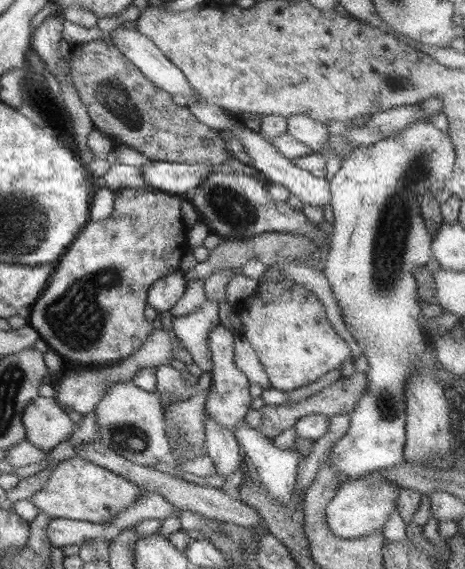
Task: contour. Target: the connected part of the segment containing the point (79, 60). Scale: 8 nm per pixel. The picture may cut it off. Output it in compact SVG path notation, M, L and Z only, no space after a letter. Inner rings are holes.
M93 40L84 44L80 44L73 47L72 52L72 64L71 72L73 77L74 87L77 89L80 99L83 101L83 104L86 106L88 115L91 117L92 123L95 126L95 129L103 132L109 139L117 144L125 145L135 149L137 152L144 154L149 161L165 161L172 163L185 163L193 164L199 166L214 166L219 167L227 162L232 154L227 149L225 141L223 141L223 136L219 133L220 130L211 128L204 123L201 123L195 115L189 111L188 107L179 106L173 101L173 95L169 94L166 90L159 88L154 82L151 82L130 60L127 60L123 54L111 43L105 42L105 40Z

